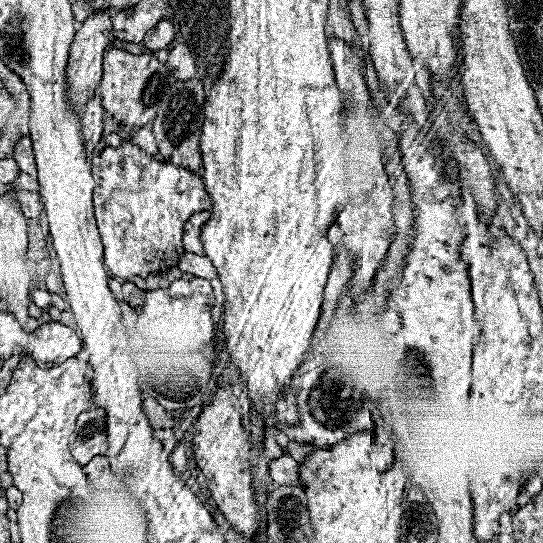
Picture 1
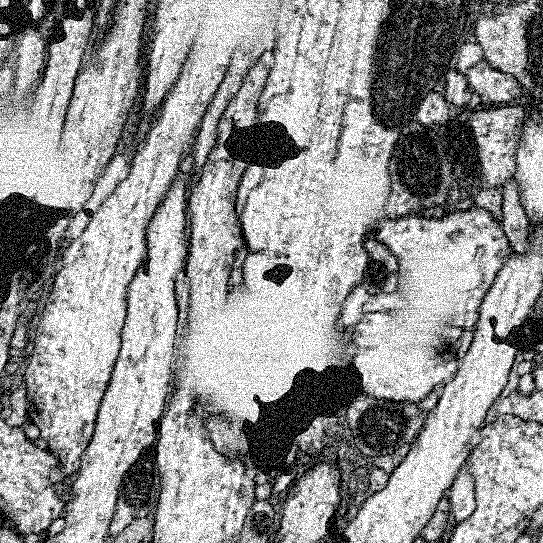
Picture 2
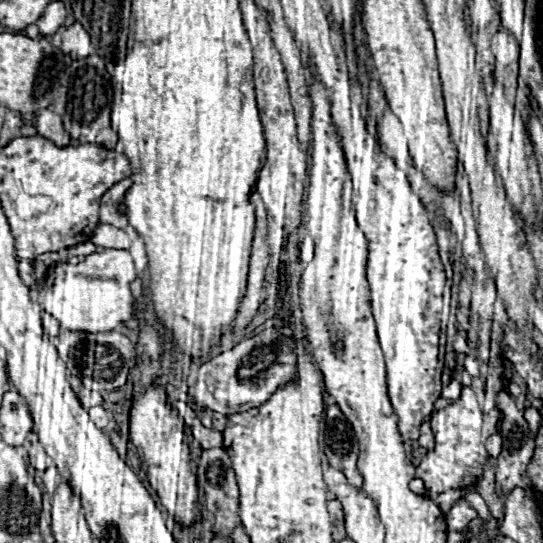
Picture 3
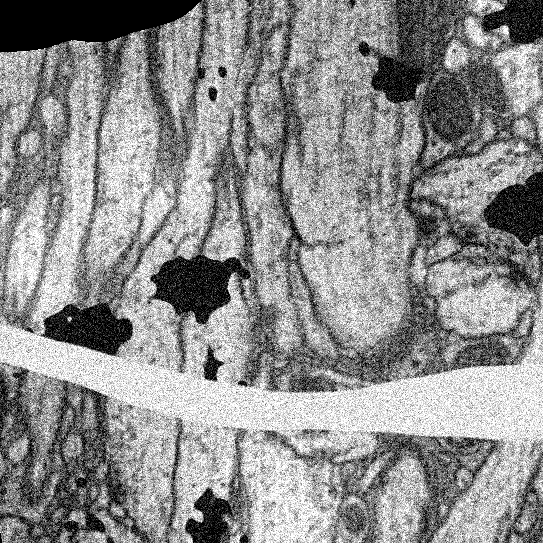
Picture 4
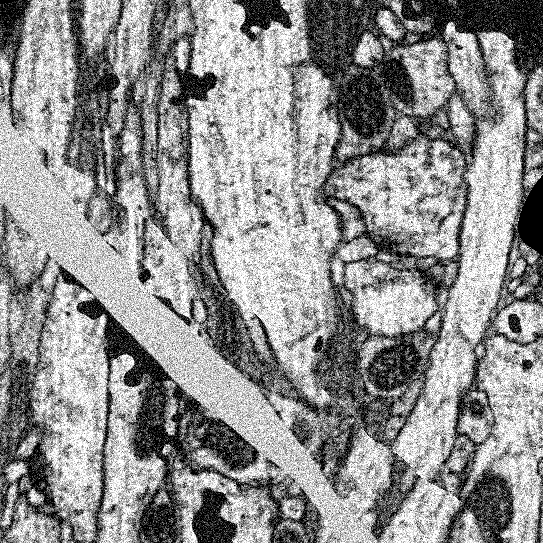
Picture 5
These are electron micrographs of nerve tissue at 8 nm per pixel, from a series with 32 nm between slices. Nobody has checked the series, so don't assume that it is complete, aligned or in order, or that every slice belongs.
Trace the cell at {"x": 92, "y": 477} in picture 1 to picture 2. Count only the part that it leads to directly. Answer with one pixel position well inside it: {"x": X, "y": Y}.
{"x": 437, "y": 528}

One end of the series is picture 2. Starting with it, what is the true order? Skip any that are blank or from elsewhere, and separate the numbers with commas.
2, 4, 3, 5, 1

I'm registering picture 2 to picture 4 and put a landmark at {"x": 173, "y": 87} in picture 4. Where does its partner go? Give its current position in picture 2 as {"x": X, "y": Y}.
{"x": 167, "y": 46}

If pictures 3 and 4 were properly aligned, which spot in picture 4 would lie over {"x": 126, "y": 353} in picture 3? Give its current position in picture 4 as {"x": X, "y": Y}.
{"x": 451, "y": 358}

